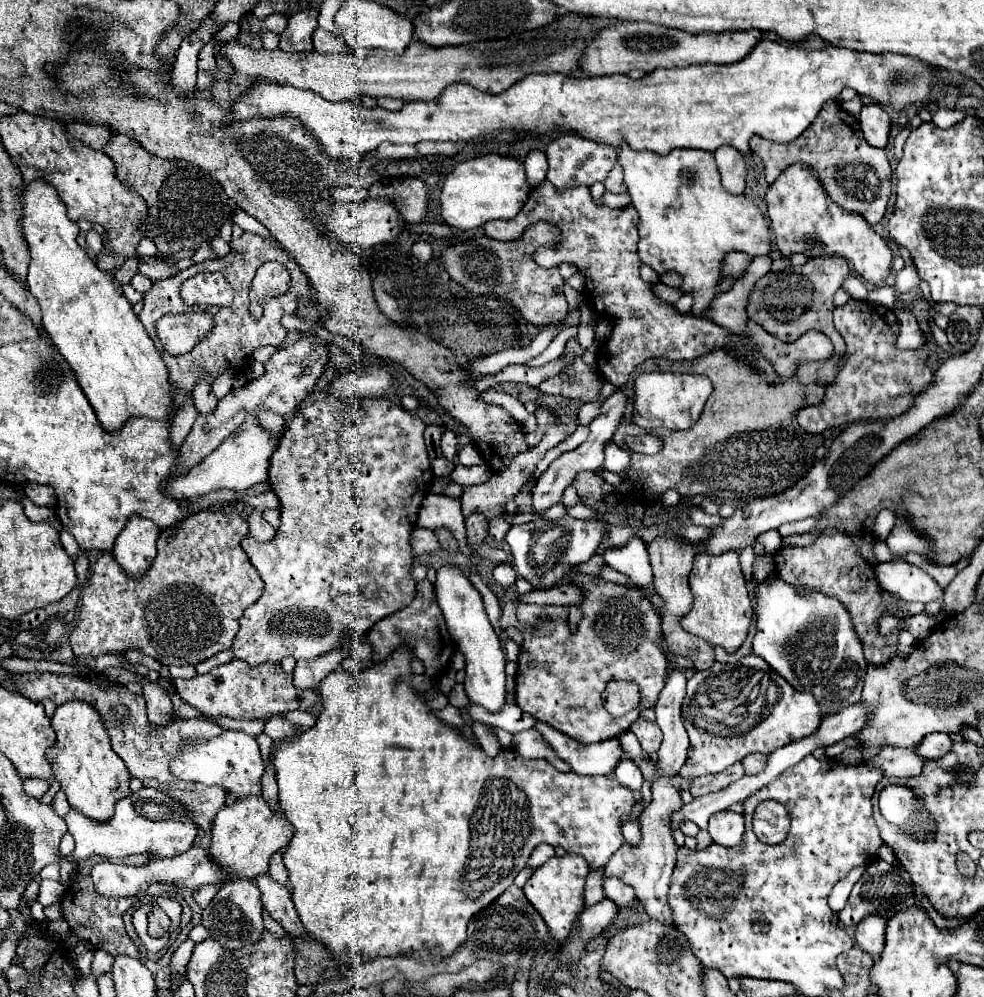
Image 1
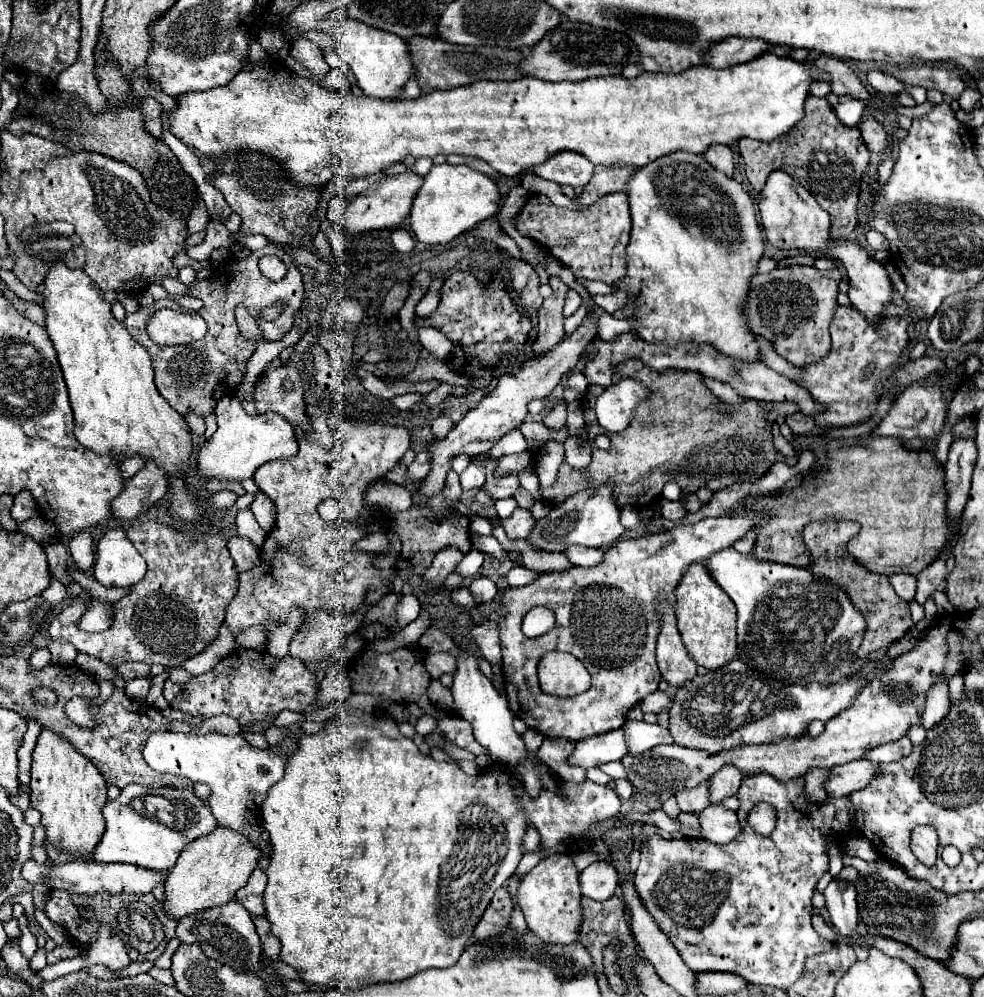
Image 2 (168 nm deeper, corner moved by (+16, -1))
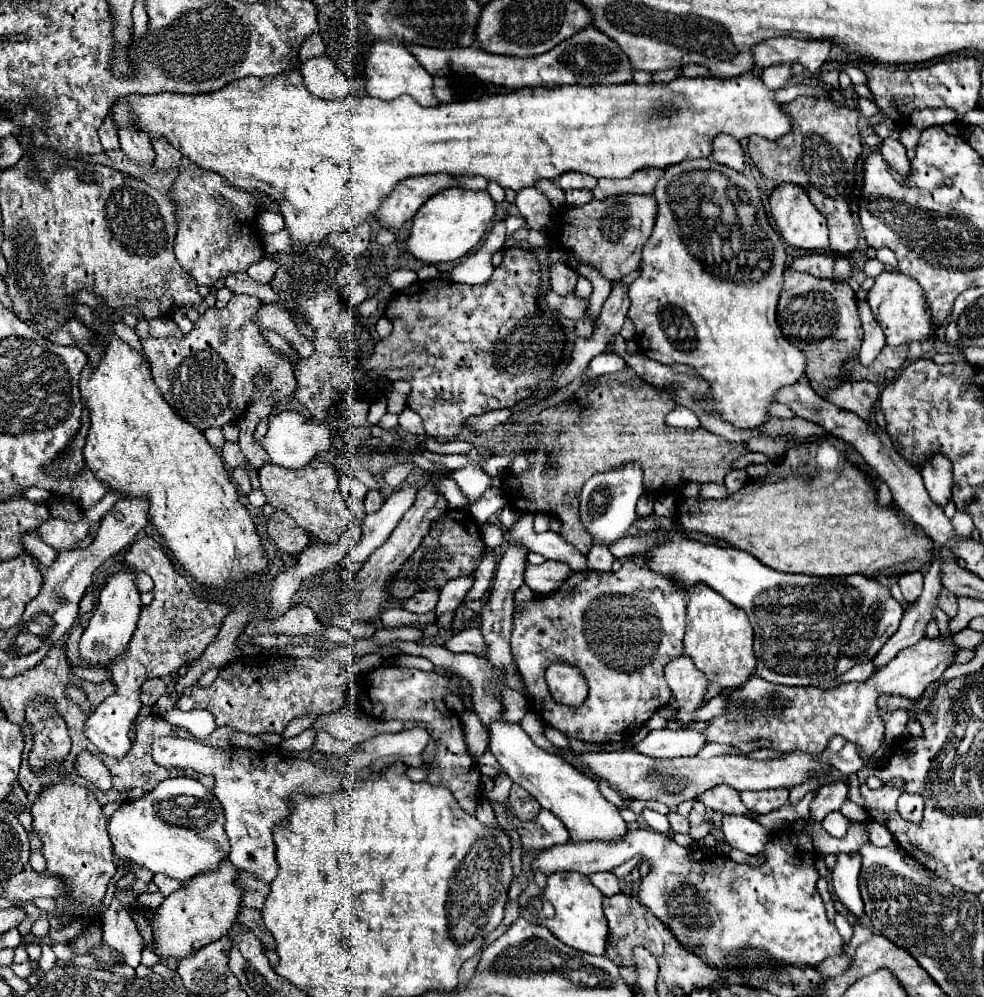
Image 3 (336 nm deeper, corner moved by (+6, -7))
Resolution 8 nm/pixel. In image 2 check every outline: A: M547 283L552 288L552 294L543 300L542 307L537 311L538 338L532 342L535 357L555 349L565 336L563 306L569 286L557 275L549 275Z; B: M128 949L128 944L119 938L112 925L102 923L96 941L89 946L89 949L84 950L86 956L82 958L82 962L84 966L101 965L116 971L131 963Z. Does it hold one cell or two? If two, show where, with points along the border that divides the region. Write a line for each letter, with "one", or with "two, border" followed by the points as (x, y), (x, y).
A: one
B: one

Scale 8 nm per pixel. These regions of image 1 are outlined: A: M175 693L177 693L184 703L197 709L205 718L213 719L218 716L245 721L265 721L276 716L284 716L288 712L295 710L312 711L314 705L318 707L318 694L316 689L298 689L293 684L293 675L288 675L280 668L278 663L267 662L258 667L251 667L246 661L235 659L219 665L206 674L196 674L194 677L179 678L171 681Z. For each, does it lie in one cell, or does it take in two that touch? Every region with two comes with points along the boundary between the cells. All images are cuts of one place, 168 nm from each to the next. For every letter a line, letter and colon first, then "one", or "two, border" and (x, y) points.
A: one

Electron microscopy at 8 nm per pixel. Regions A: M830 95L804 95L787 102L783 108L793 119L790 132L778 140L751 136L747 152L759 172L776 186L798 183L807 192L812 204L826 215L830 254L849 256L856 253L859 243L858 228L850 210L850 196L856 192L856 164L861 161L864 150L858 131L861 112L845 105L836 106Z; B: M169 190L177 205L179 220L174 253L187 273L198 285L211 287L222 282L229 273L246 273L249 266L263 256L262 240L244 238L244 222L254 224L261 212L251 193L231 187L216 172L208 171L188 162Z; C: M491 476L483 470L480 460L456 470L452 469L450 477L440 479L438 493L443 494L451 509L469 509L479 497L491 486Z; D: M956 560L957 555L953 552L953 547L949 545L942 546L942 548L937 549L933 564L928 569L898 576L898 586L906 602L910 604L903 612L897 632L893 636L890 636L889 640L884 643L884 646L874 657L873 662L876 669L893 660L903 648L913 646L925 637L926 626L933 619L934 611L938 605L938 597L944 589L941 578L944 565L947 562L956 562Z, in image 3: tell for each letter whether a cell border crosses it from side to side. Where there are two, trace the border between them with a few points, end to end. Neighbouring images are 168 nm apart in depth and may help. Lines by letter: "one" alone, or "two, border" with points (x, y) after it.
A: one
B: one
C: two, border (449, 477), (457, 483), (461, 491), (471, 502)
D: two, border (924, 571), (921, 594), (910, 603)

